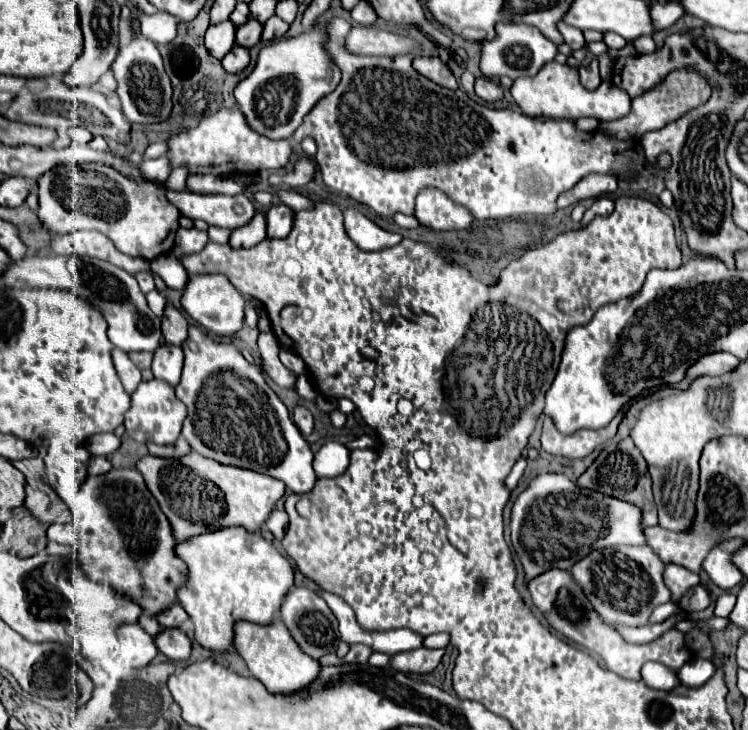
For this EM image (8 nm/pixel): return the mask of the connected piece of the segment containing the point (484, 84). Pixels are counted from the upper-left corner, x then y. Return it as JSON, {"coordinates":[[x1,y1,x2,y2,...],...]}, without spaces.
{"coordinates":[[479,76,479,78,475,80,475,92,477,92,479,98,483,98,483,100,487,100,487,102,497,101,504,97,502,87,495,82,491,82,491,80,485,78,485,76]]}

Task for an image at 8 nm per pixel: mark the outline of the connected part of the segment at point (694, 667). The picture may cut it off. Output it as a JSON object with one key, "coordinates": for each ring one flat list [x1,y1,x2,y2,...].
{"coordinates":[[693,658,685,662,681,670,677,670,677,680,685,686,699,686,699,684,705,684,713,676,713,672,715,672,715,666,709,660]]}

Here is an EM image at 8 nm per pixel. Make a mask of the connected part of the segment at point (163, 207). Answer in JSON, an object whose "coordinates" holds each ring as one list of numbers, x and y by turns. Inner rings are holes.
{"coordinates":[[59,164,37,178,39,216,45,228,55,234,75,230,97,230,105,234,119,252,153,260,171,252,173,236,179,228,179,210,165,196,147,196,147,188,139,190,135,180,121,176,109,164]]}

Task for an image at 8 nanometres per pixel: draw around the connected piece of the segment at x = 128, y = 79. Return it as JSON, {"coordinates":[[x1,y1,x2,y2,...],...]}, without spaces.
{"coordinates":[[135,34,127,46,119,48,117,58,111,64,111,70,117,80,117,94,121,98,123,114,133,124,153,124,169,118,171,112,171,82,163,70,163,60,157,46,145,36]]}

